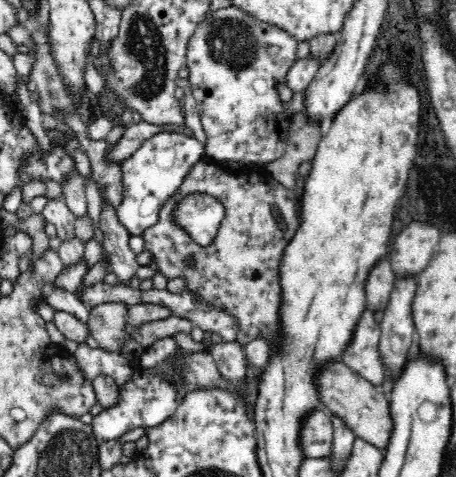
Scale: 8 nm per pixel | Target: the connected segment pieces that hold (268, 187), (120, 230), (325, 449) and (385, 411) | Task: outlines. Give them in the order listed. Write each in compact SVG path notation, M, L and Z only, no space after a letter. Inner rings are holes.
M203 156L188 170L178 190L162 204L159 222L144 230L144 252L148 252L152 262L157 264L156 272L167 280L184 279L184 291L190 291L201 304L236 318L236 341L241 345L264 339L273 353L281 345L280 264L284 250L302 224L300 212L300 197L277 182L264 166L244 164L234 174L228 174L218 161ZM197 191L207 192L224 205L224 218L218 234L214 242L204 247L196 244L170 217L182 196ZM189 254L197 260L197 265L191 269L183 263Z
M103 205L100 215L100 227L104 231L104 249L110 254L110 271L119 283L122 276L126 276L126 266L136 266L137 254L129 246L131 235L123 228L116 217L116 209L110 205Z
M310 410L300 424L298 447L304 456L315 459L324 458L332 450L333 422L321 410Z
M336 358L328 360L328 364L320 366L312 375L314 388L319 392L319 400L332 415L338 415L356 438L361 438L380 449L386 448L392 432L392 417L390 404L379 386L361 377L342 360Z

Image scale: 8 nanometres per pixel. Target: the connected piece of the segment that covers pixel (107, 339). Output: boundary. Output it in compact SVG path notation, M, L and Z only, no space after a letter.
M103 303L91 309L89 332L106 352L121 352L128 334L128 305Z

